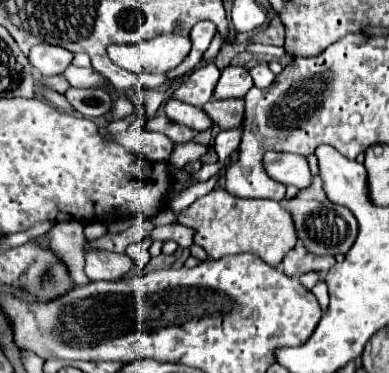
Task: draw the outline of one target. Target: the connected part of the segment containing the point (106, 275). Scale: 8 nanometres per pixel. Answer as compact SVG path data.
M88 250L86 252L86 264L84 272L88 280L122 280L130 270L134 268L134 262L126 254L106 252L106 250Z

